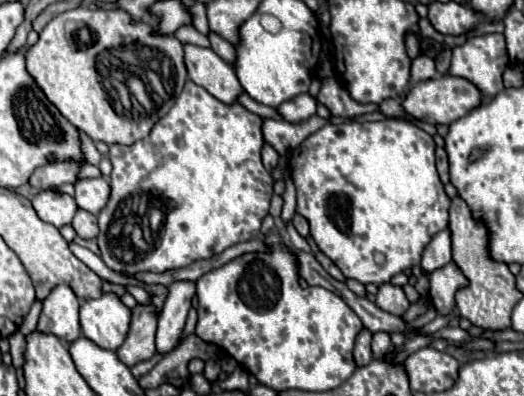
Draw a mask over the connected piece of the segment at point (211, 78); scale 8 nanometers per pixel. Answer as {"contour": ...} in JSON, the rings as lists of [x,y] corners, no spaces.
{"contour":[[[185,44],[185,66],[189,78],[223,104],[237,102],[243,92],[235,68],[223,62],[211,48]]]}

